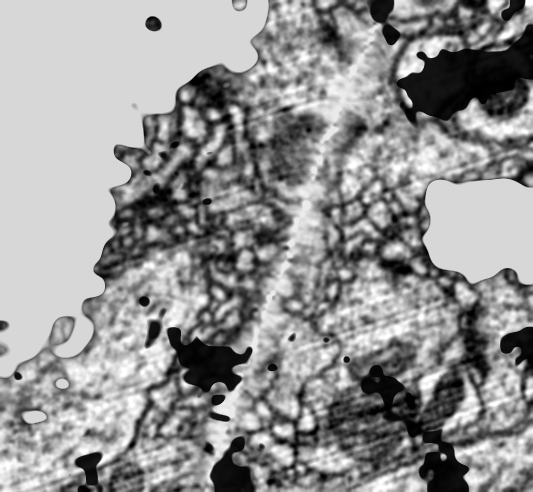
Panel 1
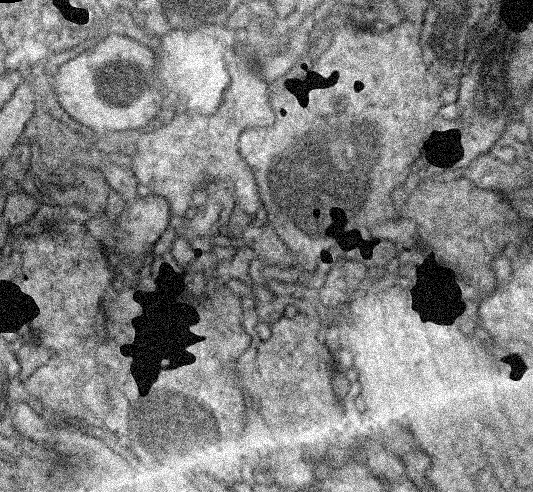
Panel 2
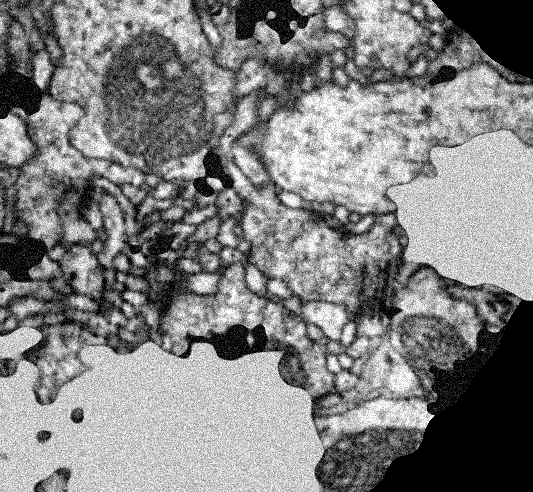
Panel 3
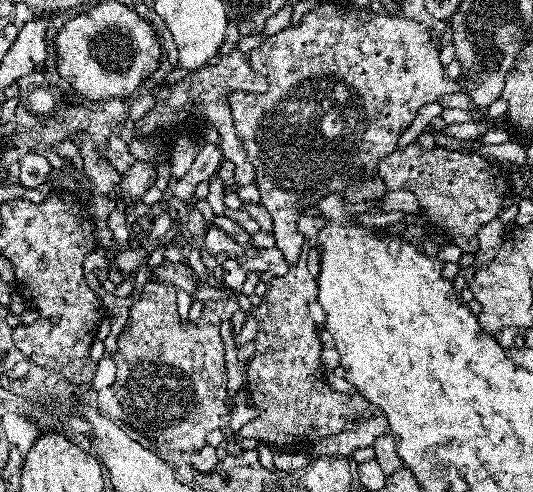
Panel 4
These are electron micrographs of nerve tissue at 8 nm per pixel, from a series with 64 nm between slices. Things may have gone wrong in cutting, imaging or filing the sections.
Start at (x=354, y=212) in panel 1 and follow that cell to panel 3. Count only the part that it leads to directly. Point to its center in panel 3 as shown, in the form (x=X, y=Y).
(x=137, y=195)

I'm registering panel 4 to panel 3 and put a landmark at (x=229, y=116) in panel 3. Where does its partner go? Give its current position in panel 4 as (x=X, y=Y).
(x=346, y=209)

